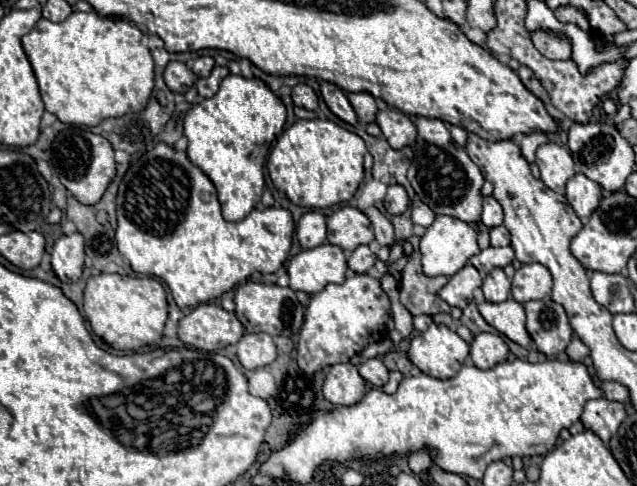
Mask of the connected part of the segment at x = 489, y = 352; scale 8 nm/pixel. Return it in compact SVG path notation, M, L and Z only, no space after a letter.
M478 333L470 345L470 357L478 369L490 369L510 357L508 345L500 335Z

